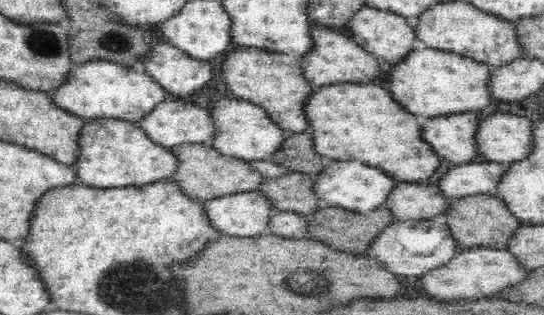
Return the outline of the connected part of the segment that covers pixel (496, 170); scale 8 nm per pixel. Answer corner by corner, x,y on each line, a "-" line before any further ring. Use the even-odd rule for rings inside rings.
476,159
469,163
455,165
439,180
439,191
448,200
473,194
492,194
499,184
506,165

